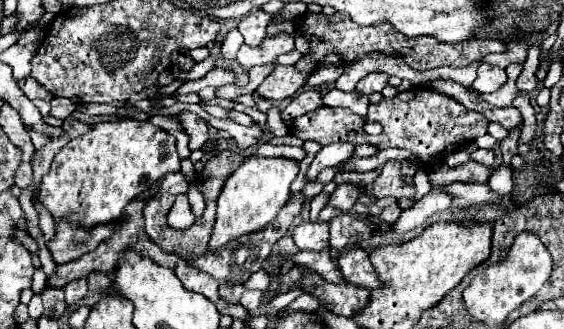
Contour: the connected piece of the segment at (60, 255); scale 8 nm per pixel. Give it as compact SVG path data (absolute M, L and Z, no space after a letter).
M67 219L55 221L55 237L47 243L47 249L55 261L69 263L71 259L79 259L87 251L93 251L103 239L107 239L121 223L107 223L99 227L91 227L91 231L83 231L83 227L71 227Z

